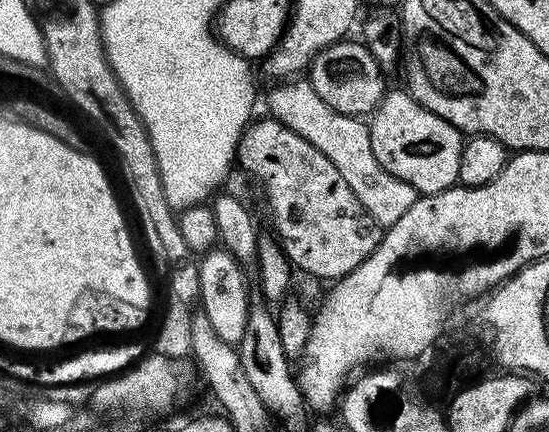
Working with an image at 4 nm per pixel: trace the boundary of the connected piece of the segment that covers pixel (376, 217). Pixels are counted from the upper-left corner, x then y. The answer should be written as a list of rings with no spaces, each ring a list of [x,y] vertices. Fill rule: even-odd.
[[[299,76],[276,86],[279,87],[267,98],[267,106],[271,109],[268,110],[270,117],[276,118],[278,122],[285,124],[293,132],[297,132],[297,136],[307,138],[309,144],[313,144],[313,148],[317,148],[317,152],[329,156],[329,160],[333,162],[333,168],[337,168],[337,172],[341,172],[345,184],[351,189],[361,208],[376,226],[386,228],[397,224],[397,220],[401,220],[401,216],[405,216],[407,209],[415,202],[417,191],[405,180],[390,174],[377,160],[377,156],[373,156],[370,125],[358,117],[338,114],[336,110],[329,108],[329,104],[325,104],[325,100],[321,100],[321,96],[317,96],[317,92],[313,92],[313,84],[306,77]]]

